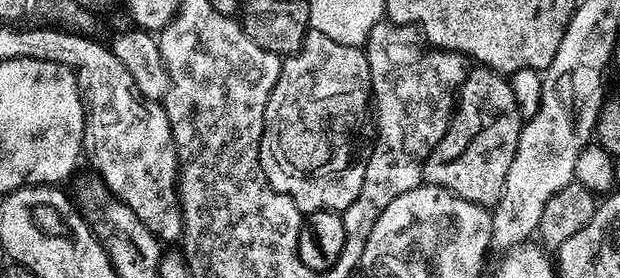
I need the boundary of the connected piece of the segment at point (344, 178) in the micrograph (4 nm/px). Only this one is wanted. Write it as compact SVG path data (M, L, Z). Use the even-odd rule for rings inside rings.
M309 30L308 36L304 38L304 45L294 55L287 56L281 62L280 76L266 101L266 113L264 114L264 132L260 142L260 164L264 170L264 175L268 179L268 184L278 193L288 195L294 201L294 205L302 213L309 211L338 211L347 212L347 207L359 200L364 189L364 178L366 177L366 165L370 161L372 144L376 138L376 128L374 126L374 111L370 104L372 98L372 78L370 77L370 65L368 58L364 56L363 50L358 47L347 47L338 41L333 41L331 37L326 37L326 33L318 33Z

